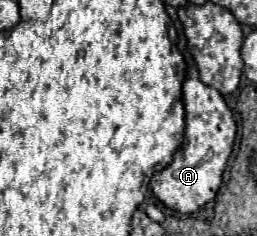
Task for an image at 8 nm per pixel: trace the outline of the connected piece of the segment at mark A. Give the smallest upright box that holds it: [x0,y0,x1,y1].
[151,68,237,214]

